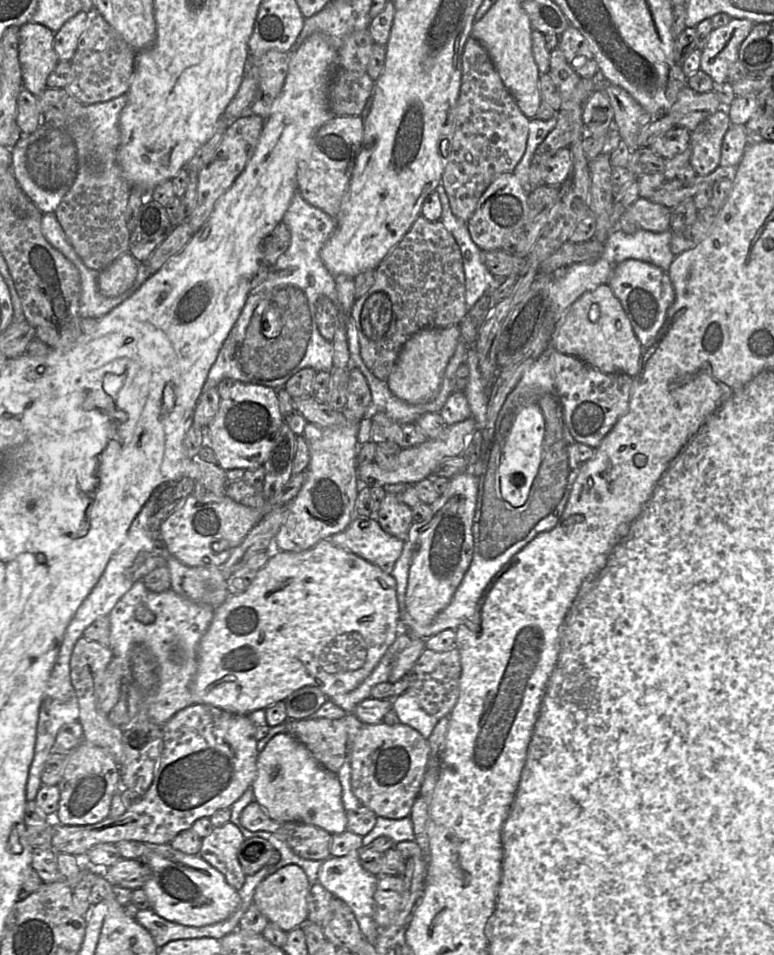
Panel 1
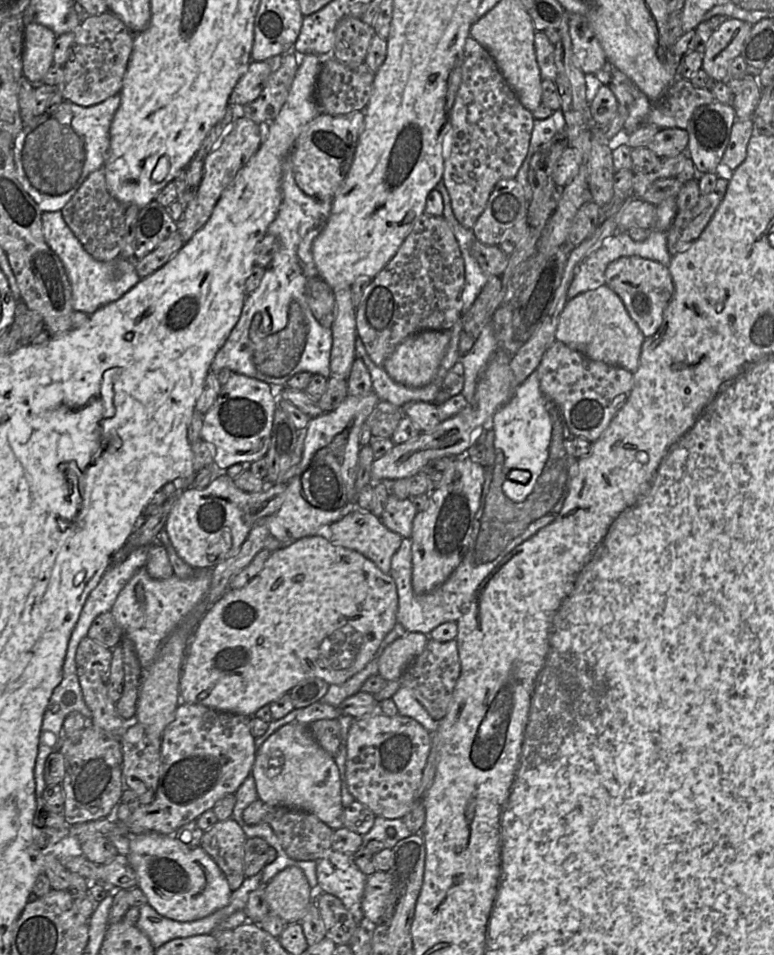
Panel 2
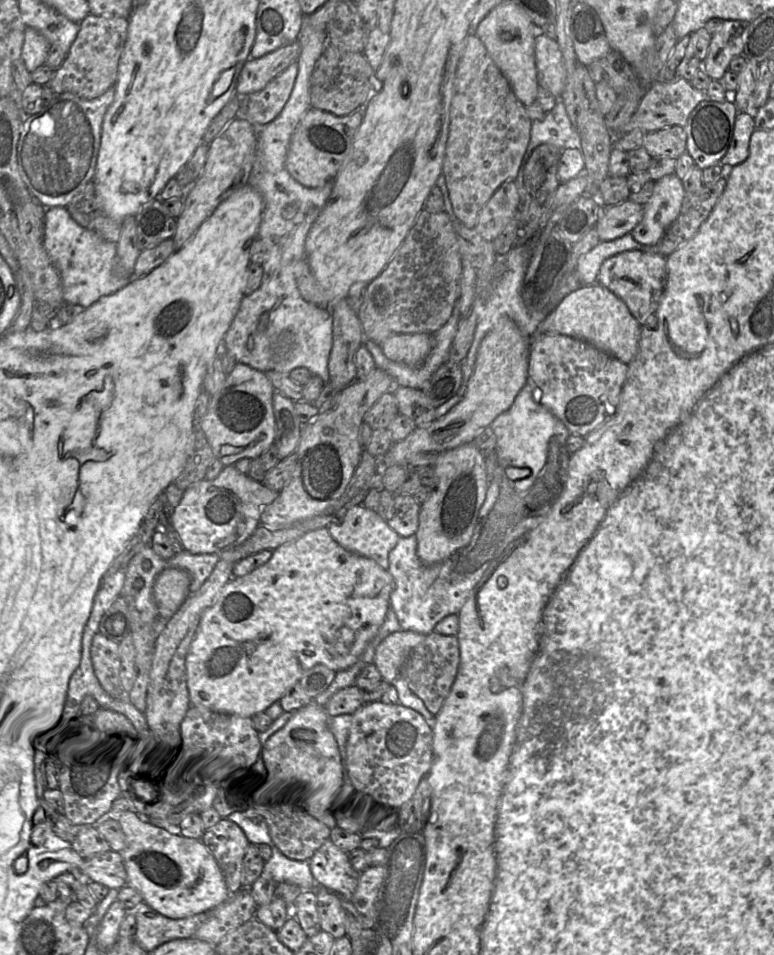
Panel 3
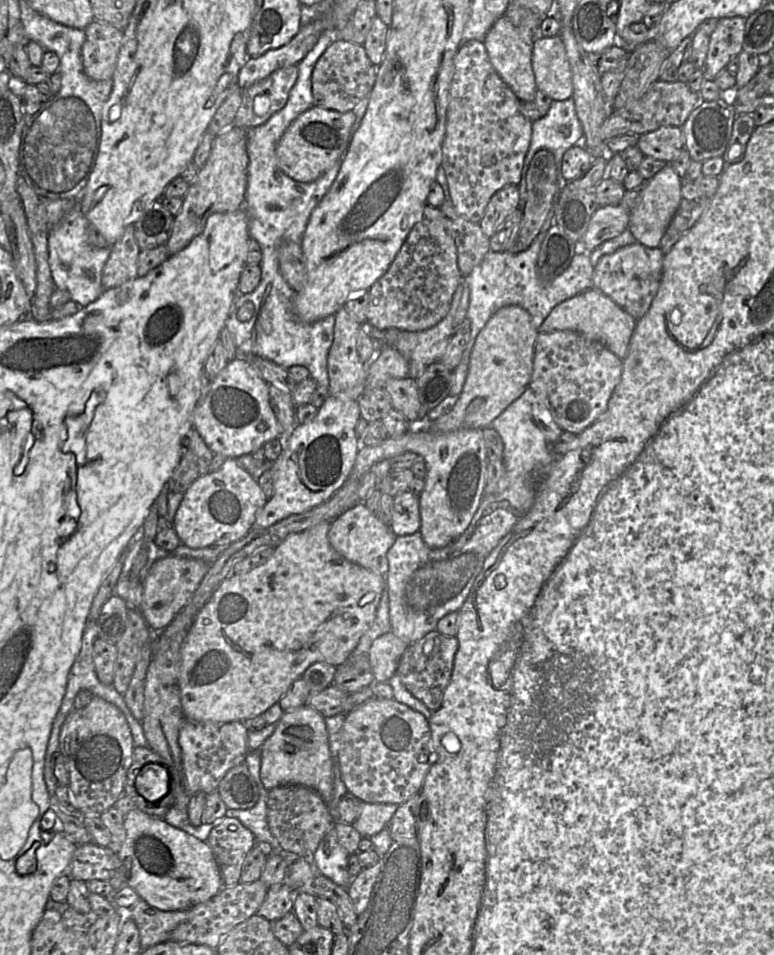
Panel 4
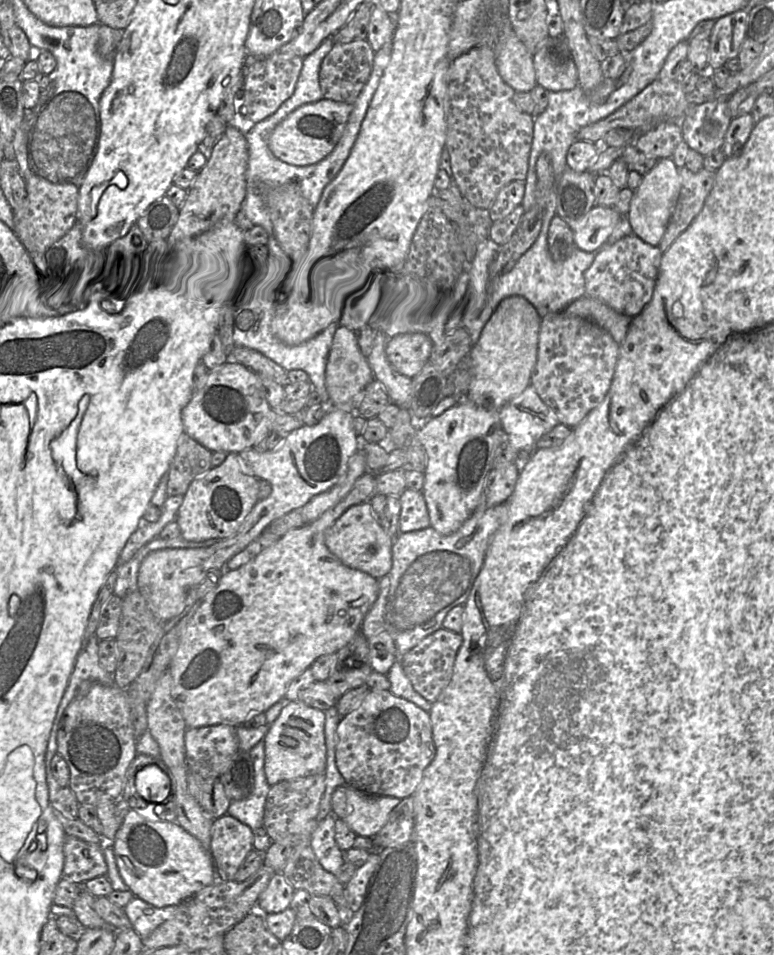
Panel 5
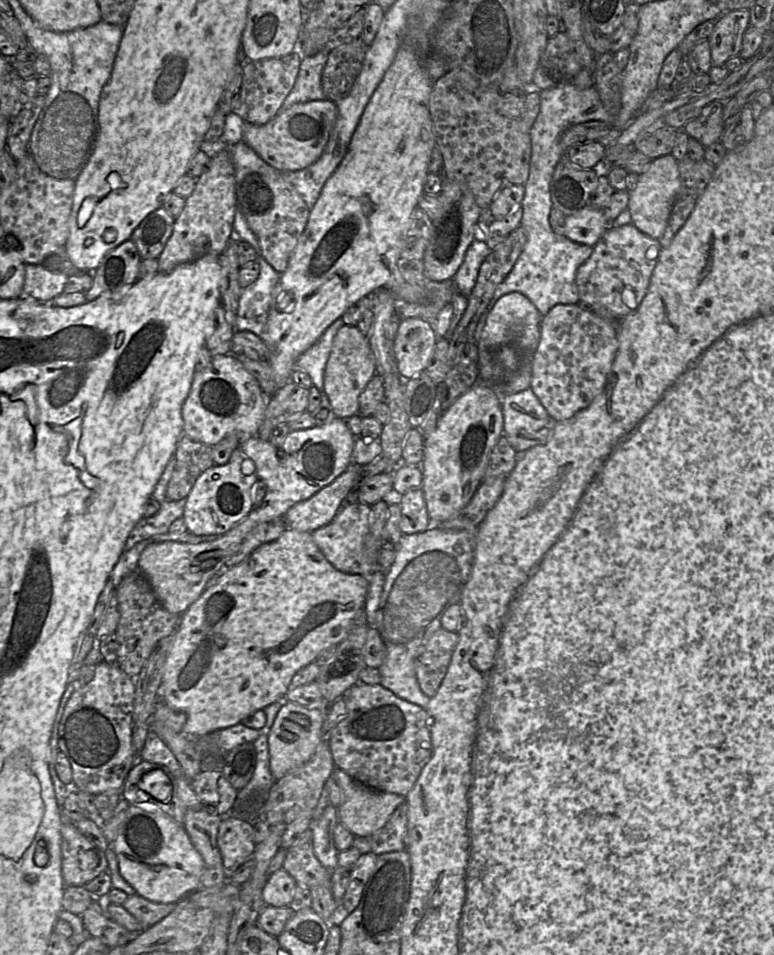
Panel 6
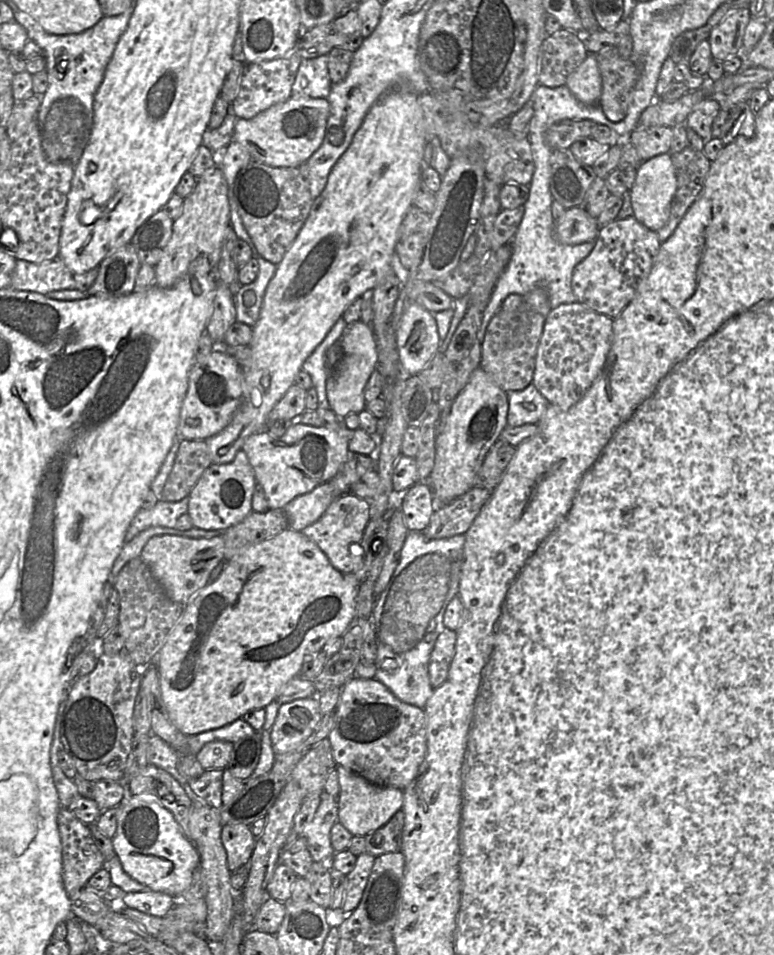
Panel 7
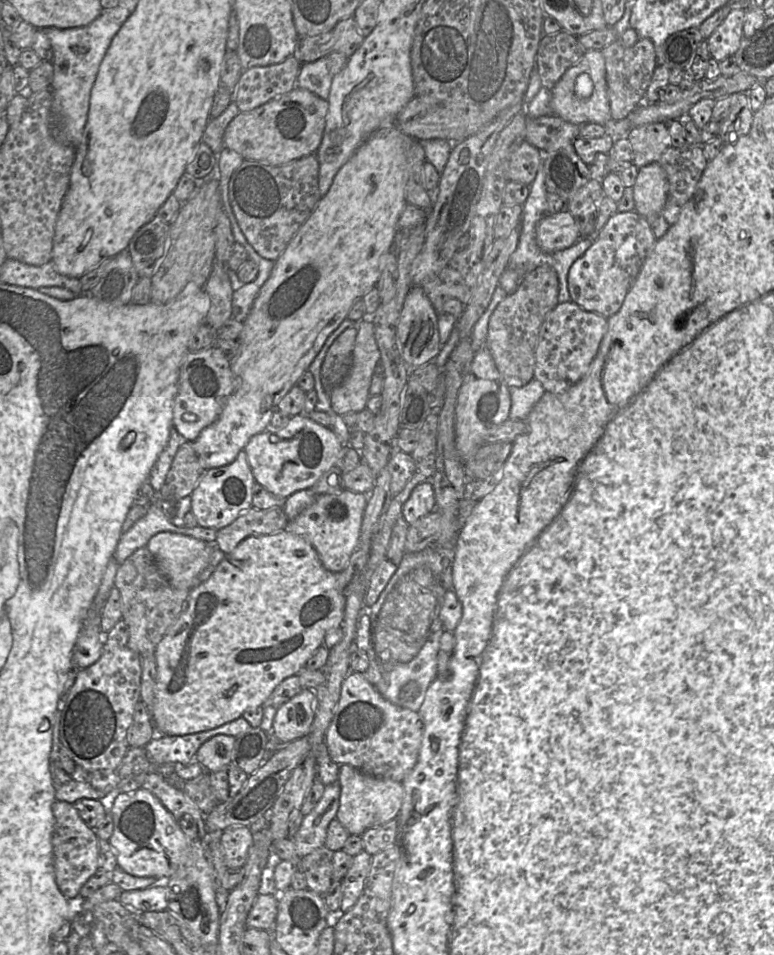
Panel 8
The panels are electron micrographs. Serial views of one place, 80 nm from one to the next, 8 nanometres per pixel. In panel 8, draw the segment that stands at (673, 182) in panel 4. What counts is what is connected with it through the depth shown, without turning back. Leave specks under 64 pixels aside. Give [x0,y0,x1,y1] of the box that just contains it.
[633,162,668,217]

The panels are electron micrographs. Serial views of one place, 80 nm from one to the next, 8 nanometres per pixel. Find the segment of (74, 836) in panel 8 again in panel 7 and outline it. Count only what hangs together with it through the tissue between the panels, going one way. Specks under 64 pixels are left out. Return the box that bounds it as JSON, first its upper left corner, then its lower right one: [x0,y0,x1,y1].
[57,807,106,894]

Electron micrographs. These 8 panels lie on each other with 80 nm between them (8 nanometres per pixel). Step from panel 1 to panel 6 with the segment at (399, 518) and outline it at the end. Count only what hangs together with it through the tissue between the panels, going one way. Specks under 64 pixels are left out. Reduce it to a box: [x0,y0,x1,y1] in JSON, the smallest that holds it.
[396,487,433,534]

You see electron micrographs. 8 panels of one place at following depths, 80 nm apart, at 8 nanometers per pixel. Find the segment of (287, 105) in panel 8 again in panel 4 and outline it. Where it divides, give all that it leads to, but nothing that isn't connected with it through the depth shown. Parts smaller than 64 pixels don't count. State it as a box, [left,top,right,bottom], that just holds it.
[276,106,355,183]

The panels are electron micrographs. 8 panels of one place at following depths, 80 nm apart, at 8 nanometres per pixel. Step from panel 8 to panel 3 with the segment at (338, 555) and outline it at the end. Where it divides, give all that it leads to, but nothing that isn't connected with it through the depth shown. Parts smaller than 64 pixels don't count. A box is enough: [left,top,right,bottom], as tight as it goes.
[328,504,400,571]

